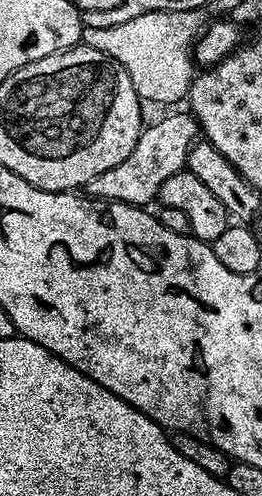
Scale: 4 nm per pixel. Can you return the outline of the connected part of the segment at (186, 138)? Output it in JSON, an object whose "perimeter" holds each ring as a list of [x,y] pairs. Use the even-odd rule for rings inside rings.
{"perimeter":[[[173,110],[170,116],[157,120],[153,125],[142,127],[141,137],[135,142],[135,150],[119,162],[119,166],[111,166],[111,170],[103,170],[99,178],[91,178],[84,191],[94,200],[104,200],[114,204],[135,204],[149,206],[161,194],[163,182],[171,178],[171,174],[182,171],[189,157],[191,146],[198,139],[199,129],[196,120],[188,111]]]}

